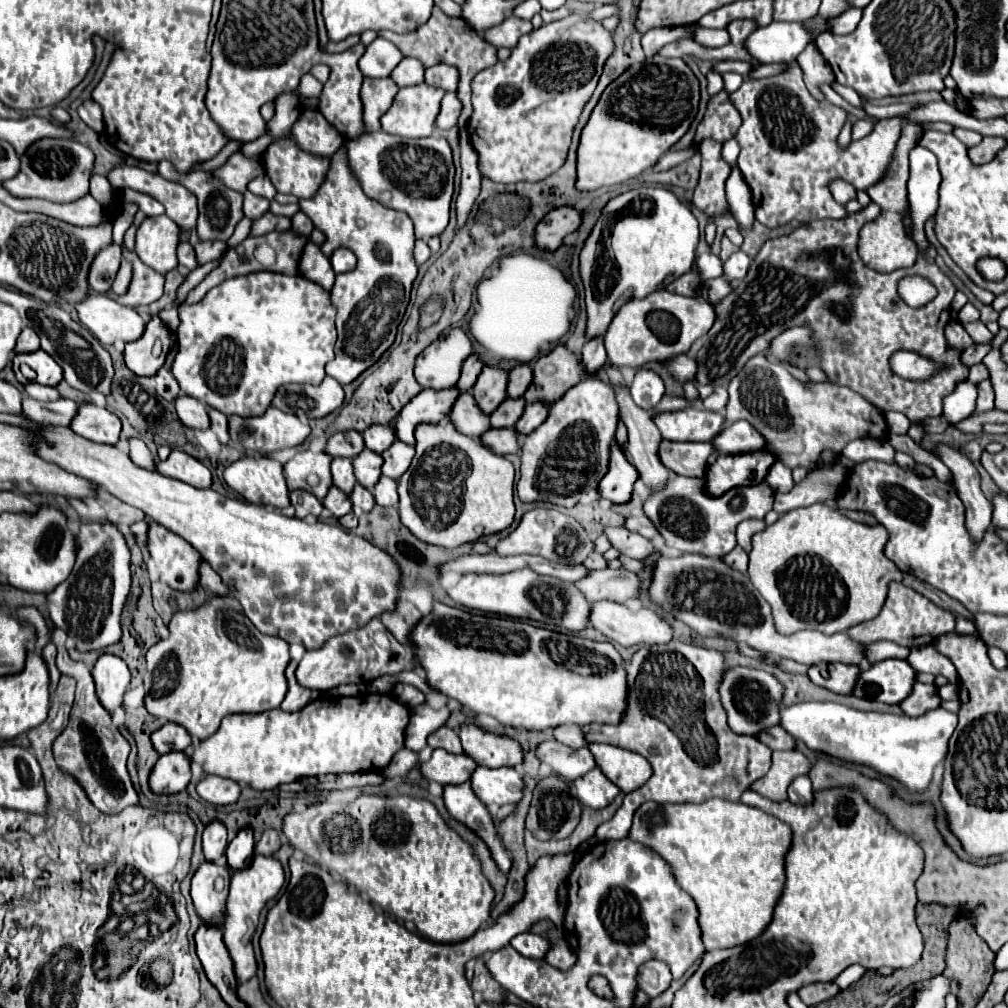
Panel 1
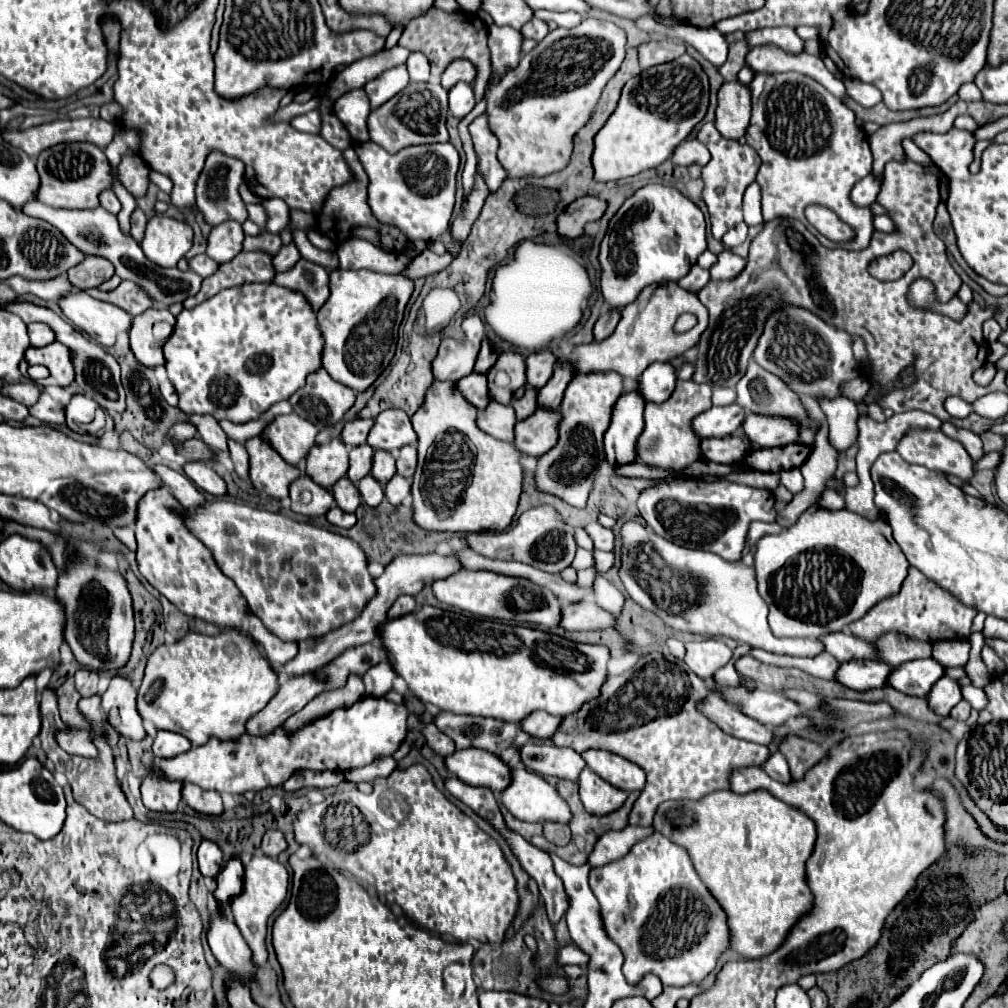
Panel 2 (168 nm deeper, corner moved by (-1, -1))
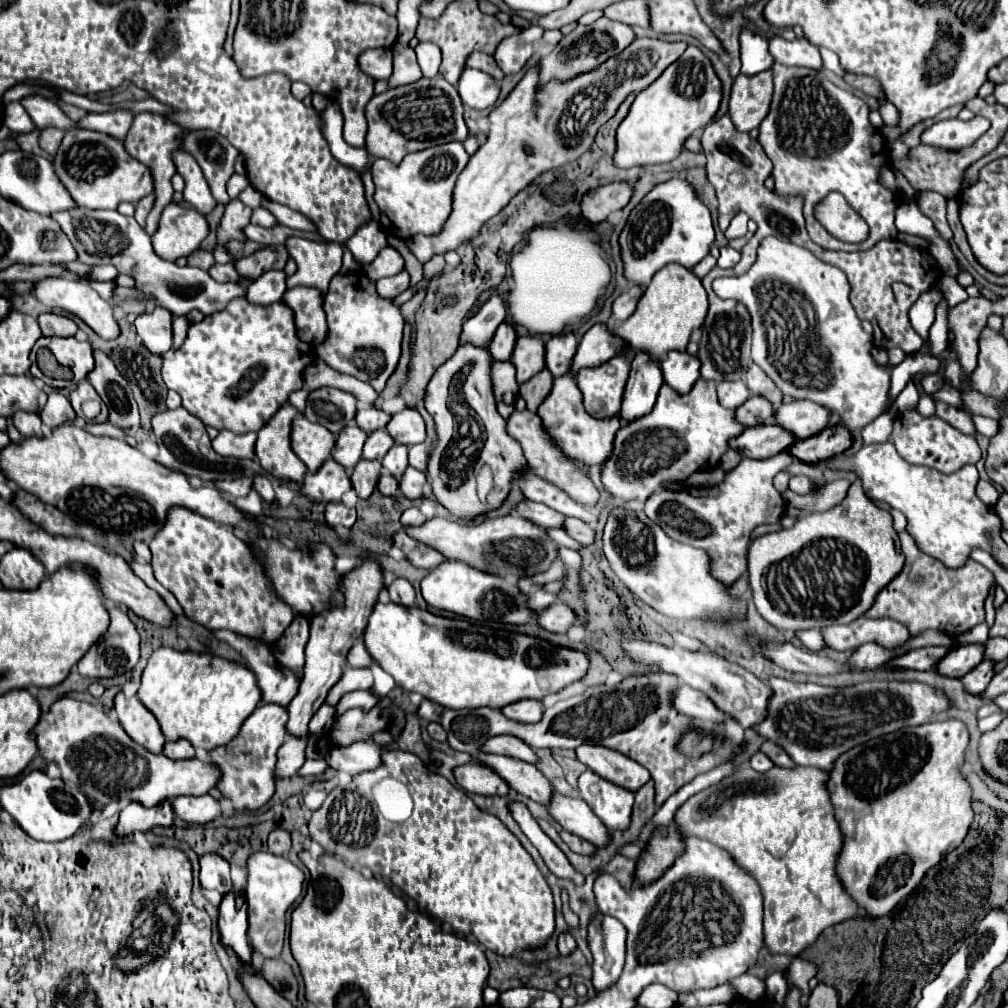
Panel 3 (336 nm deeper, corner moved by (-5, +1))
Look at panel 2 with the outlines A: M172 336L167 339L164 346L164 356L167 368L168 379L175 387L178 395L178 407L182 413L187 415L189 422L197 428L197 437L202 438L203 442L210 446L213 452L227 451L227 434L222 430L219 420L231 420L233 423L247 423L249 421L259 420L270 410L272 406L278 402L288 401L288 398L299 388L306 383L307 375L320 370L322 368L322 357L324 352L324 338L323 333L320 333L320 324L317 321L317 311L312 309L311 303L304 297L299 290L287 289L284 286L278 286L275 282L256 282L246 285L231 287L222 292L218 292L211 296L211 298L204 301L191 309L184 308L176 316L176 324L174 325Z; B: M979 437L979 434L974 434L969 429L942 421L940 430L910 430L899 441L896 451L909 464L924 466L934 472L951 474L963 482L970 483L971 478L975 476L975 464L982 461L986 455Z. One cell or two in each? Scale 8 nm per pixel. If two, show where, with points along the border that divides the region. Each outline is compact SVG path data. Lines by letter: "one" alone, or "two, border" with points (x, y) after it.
A: two, border (187, 416), (195, 413), (209, 413), (218, 420)
B: two, border (939, 431), (956, 440), (976, 462)

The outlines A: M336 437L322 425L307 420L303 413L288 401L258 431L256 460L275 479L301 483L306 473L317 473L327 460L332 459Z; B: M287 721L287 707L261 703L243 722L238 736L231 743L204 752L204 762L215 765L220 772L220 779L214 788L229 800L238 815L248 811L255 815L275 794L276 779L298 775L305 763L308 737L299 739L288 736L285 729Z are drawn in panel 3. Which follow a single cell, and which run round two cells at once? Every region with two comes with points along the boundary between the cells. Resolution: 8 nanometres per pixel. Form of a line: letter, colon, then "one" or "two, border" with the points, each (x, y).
A: two, border (302, 414), (291, 422), (290, 445), (294, 453), (304, 463), (308, 472)
B: two, border (288, 736), (276, 752), (274, 771), (276, 778)

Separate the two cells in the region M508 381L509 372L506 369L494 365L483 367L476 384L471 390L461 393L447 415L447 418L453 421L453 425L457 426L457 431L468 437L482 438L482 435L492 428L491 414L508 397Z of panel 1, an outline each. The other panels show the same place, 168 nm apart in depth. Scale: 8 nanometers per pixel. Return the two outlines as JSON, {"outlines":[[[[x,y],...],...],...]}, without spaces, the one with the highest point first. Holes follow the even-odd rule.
{"outlines":[[[[494,365],[483,367],[471,392],[486,414],[492,414],[508,397],[508,381],[509,372],[506,369]]],[[[471,390],[461,393],[447,418],[457,426],[457,431],[468,437],[482,438],[482,435],[492,428],[491,414],[486,414],[485,410],[478,406]]]]}

